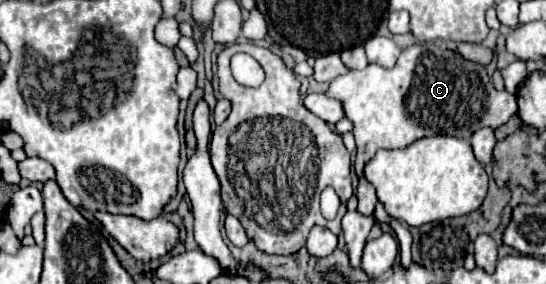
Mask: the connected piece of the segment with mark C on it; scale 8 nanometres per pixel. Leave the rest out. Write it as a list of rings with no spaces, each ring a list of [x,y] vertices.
[[[421,43],[403,49],[391,69],[371,63],[363,71],[347,71],[329,83],[325,93],[343,103],[345,117],[353,123],[357,141],[355,173],[359,177],[355,195],[359,199],[357,209],[363,215],[373,215],[377,203],[375,187],[367,183],[363,167],[379,149],[403,149],[431,135],[469,139],[477,129],[501,127],[517,113],[517,99],[507,91],[497,91],[483,65],[465,61],[459,53],[437,43]]]

